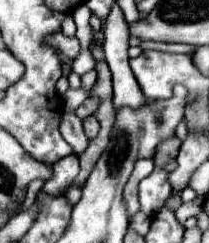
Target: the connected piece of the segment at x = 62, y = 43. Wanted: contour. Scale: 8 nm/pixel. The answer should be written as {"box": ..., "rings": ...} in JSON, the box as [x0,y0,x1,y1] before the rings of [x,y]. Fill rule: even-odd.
{"box":[45,31,80,60],"rings":[[[62,31],[45,37],[45,43],[60,51],[63,55],[68,55],[71,60],[80,54],[80,43],[76,37],[67,37]]]}

